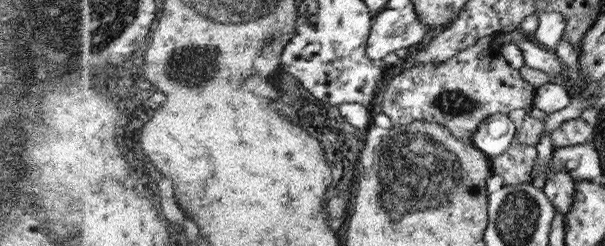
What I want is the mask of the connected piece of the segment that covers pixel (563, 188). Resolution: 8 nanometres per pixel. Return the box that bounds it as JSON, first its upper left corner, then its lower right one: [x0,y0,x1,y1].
[543,169,576,216]

